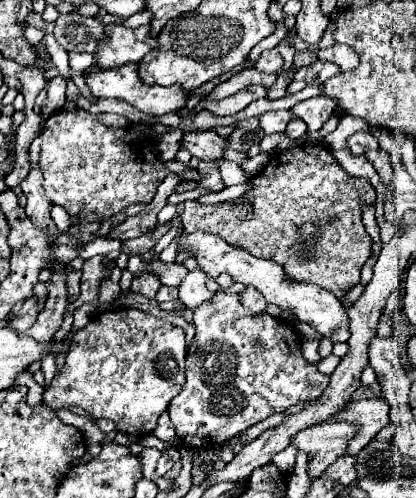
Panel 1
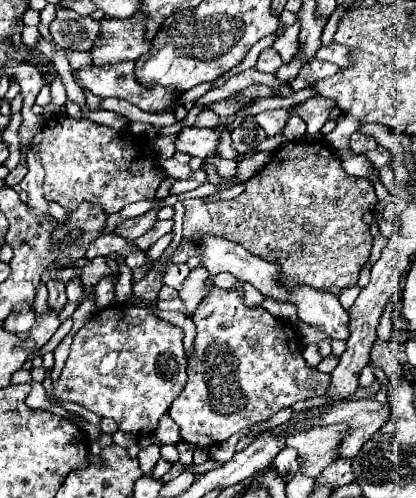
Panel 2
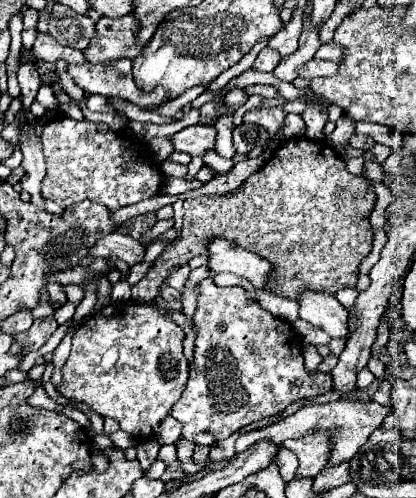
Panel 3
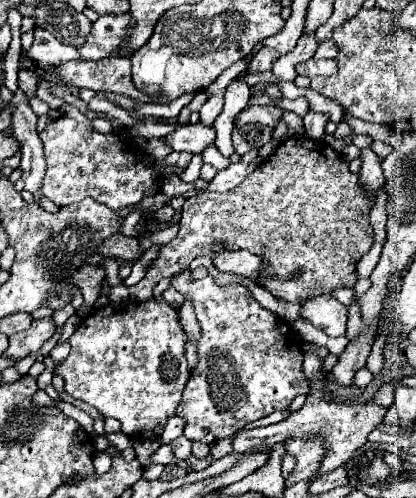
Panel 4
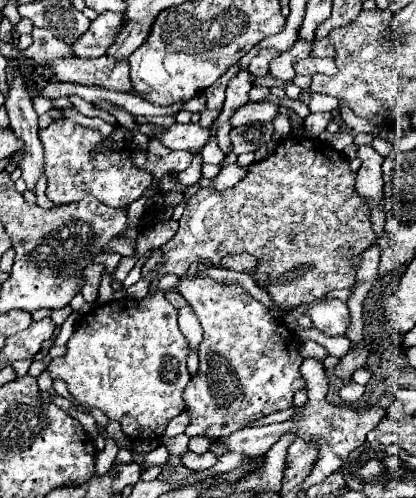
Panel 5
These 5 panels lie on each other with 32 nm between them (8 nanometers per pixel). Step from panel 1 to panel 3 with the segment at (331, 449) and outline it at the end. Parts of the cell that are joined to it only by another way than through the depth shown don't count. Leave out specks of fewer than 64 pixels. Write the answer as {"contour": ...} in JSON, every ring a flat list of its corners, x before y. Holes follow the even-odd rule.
{"contour":[[312,432,306,434,306,444,304,440,290,440,290,450,296,452,300,462,296,478,314,478,330,456,330,438,326,432]]}

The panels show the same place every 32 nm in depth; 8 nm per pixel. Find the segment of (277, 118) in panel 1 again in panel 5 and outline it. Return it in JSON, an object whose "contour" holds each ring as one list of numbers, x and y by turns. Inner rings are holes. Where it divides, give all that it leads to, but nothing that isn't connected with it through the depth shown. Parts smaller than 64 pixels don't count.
{"contour":[[260,100,260,102,246,102,244,106,240,106,232,118,230,118,230,124,232,126,242,126,242,124,248,124,248,122,270,122,276,114,276,106,272,102,266,102,266,100]]}

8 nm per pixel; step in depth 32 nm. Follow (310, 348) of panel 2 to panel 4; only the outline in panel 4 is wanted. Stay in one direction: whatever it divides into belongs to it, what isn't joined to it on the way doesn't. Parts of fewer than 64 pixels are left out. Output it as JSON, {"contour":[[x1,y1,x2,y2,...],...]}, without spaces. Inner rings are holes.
{"contour":[[314,354,304,356,302,372,304,372,304,376,308,378,308,382,312,386,312,392,308,394,306,404,298,412,290,414,284,422,270,424,264,426,264,428,242,428,232,438,232,448,234,448,234,452,250,454,250,452,267,450,274,444,288,438,312,438,312,440,318,438,324,444,324,458,322,458,320,468,316,470,316,474,310,478,310,482,312,482,312,480,318,480,322,474,332,472,332,468,338,468,344,462,348,462,352,452,356,452,366,442,366,436,382,422,382,418,386,416,386,408,378,406,376,402,368,402,368,404,326,402,324,400,326,380,324,380,324,372,322,372,322,360]]}

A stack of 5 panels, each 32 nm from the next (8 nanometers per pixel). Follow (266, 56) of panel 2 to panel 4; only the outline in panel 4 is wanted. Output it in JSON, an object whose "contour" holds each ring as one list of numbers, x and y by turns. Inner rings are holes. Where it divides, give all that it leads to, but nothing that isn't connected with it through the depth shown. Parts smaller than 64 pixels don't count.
{"contour":[[260,48,258,54,252,58,250,66,248,66,248,72,252,74,258,74,258,72,266,72,272,68,272,62,280,56,280,52,272,50,272,48]]}

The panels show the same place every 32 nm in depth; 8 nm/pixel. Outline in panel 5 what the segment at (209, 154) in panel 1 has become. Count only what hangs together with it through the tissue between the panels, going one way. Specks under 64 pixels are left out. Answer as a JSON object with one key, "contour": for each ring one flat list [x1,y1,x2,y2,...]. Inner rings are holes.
{"contour":[[174,122,170,128,164,128,162,132,156,132,152,138,162,142,170,150,202,150,202,146,208,142,210,128,202,128,200,124,180,124]]}

